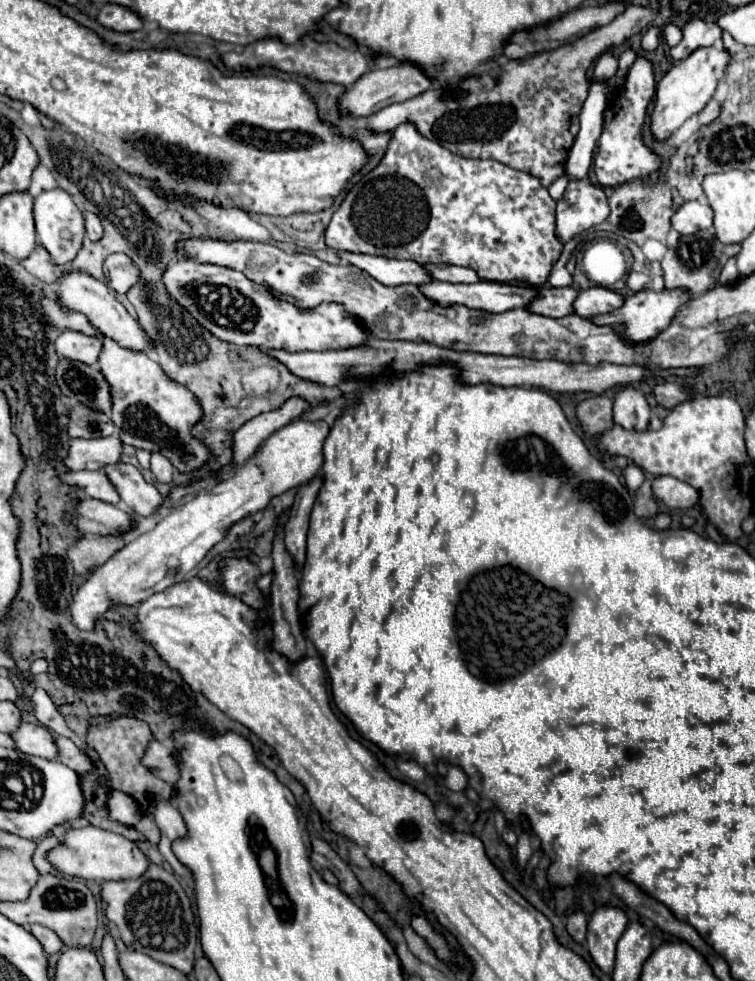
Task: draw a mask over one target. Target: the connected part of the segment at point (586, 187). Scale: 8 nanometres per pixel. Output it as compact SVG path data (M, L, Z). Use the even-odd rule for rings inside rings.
M588 178L586 180L570 180L564 196L558 200L558 206L556 206L556 232L562 242L568 242L576 234L604 222L608 218L608 214L610 214L610 208L606 202L606 194L600 186L592 186Z

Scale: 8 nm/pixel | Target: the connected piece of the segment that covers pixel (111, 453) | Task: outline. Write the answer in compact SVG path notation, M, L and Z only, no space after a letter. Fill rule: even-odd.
M116 436L72 440L66 466L72 470L104 470L122 460L122 442Z

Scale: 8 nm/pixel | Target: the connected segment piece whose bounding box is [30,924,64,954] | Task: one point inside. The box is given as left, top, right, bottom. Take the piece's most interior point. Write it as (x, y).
(51, 942)

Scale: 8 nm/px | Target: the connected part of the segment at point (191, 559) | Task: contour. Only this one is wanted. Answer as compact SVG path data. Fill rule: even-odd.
M294 420L282 430L274 432L258 452L236 470L232 478L216 484L204 494L192 496L184 508L162 518L154 530L140 534L118 550L104 566L96 570L76 592L72 602L72 620L80 630L92 630L96 618L112 604L138 604L152 594L166 590L172 582L182 582L208 550L224 538L224 530L240 518L254 514L270 502L272 496L282 494L302 482L312 480L322 468L322 442L328 436L324 422Z

